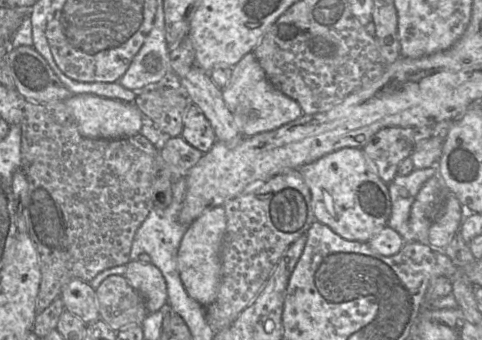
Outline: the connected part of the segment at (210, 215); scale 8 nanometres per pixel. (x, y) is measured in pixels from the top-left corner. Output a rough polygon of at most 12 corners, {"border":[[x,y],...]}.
{"border":[[223,207],[185,232],[178,270],[188,295],[206,308],[217,297]]}

